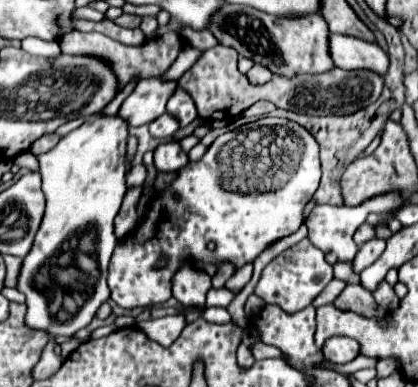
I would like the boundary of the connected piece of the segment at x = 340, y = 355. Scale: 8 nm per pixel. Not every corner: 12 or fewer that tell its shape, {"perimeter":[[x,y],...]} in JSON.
{"perimeter":[[335,335],[323,345],[331,363],[349,363],[359,355],[359,343]]}

